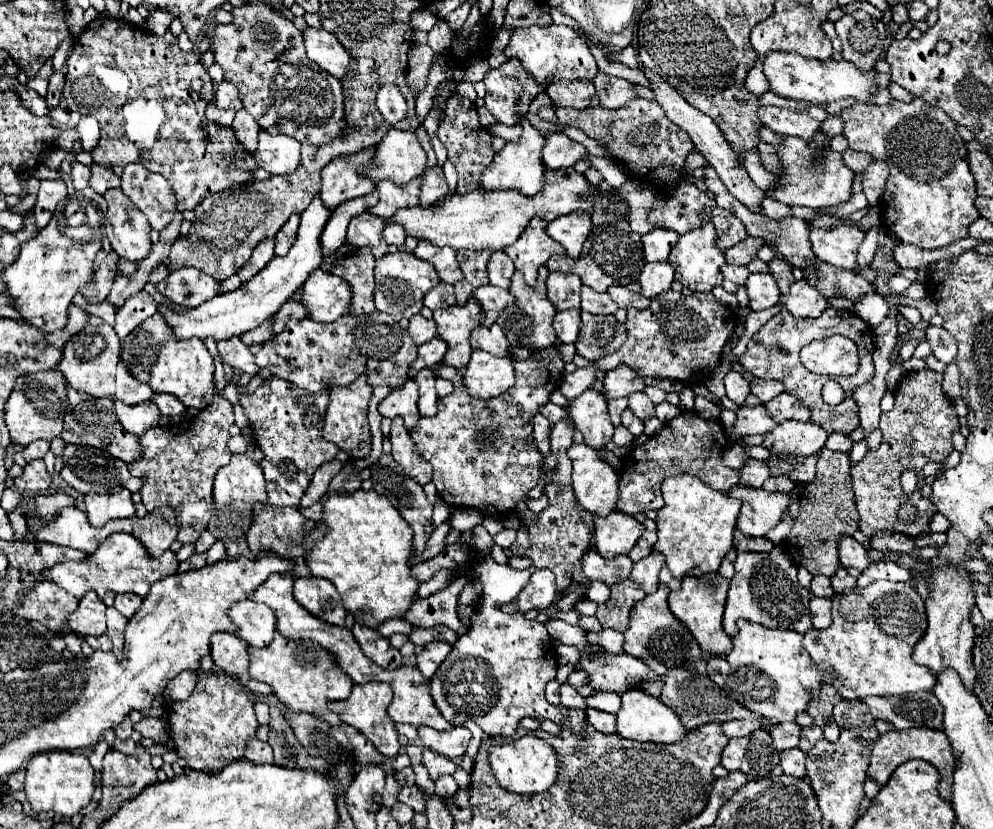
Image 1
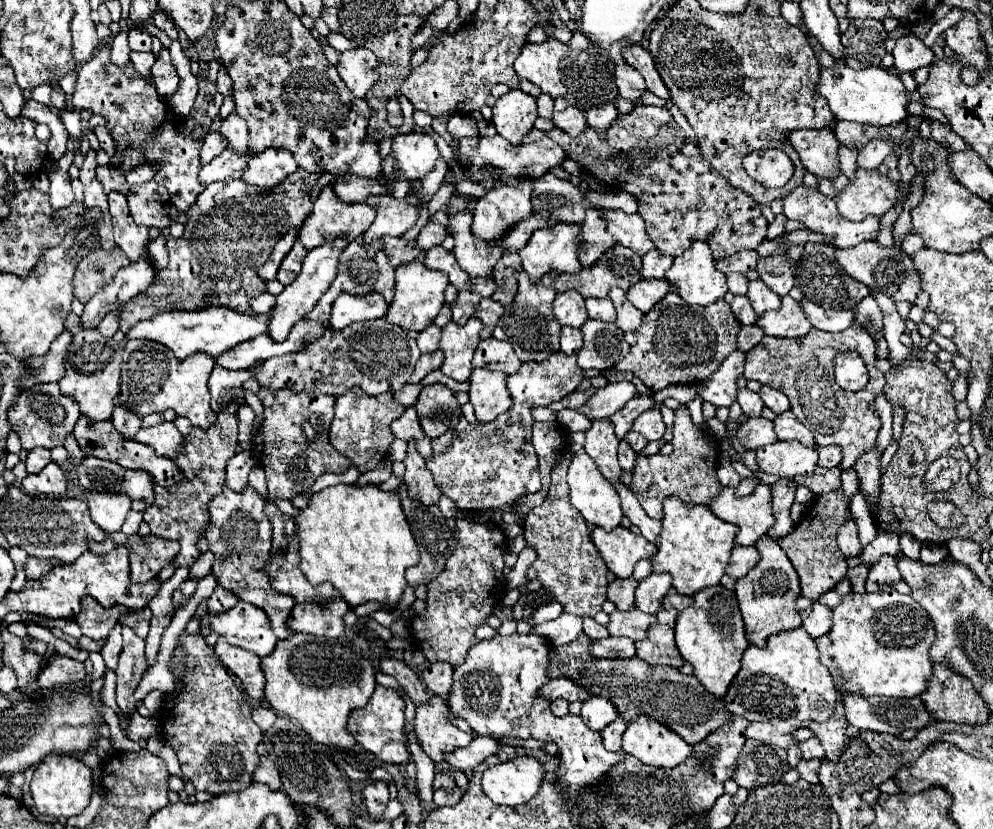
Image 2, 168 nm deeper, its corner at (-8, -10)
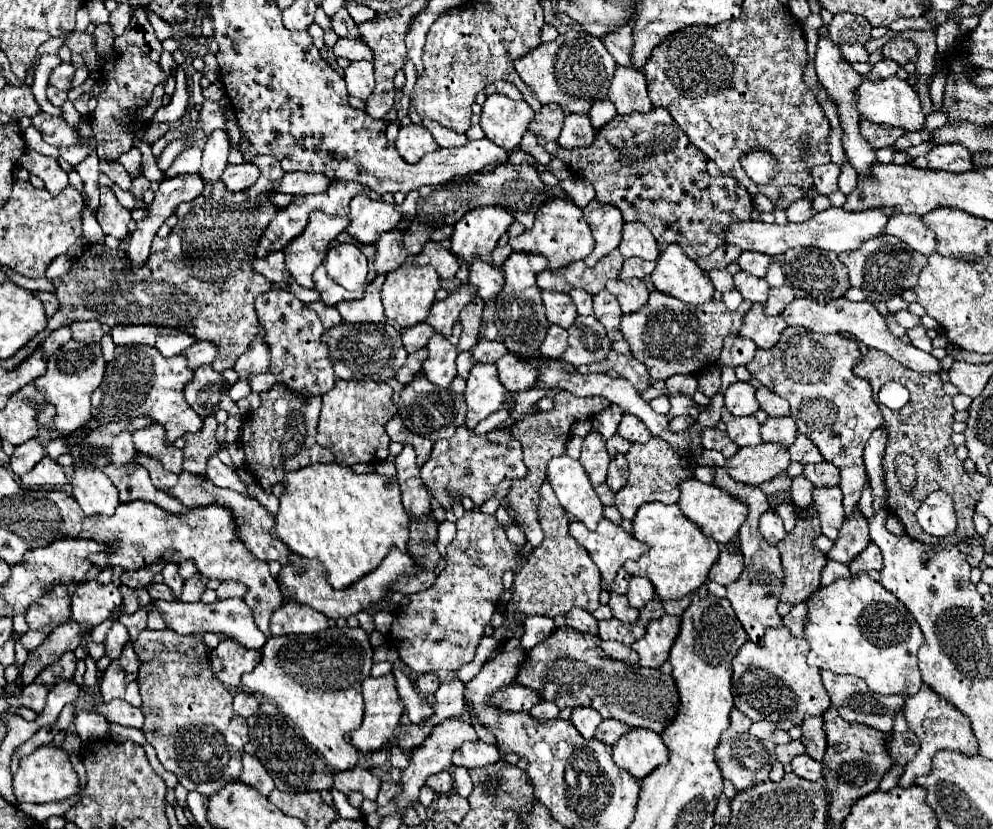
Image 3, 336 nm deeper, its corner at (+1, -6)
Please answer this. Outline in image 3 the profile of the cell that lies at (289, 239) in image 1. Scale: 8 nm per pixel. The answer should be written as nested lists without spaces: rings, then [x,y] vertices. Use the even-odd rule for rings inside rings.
[[[270,252],[264,258],[256,258],[252,262],[252,268],[256,268],[256,272],[260,272],[270,282],[282,282],[282,280],[290,278],[290,272],[284,264],[284,254],[282,252]]]

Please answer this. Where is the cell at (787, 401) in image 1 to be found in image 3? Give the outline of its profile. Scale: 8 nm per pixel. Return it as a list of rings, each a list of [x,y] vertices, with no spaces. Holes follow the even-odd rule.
[[[784,416],[784,418],[768,418],[762,428],[760,428],[760,434],[762,434],[762,440],[764,442],[774,442],[774,444],[784,444],[786,448],[794,442],[796,438],[796,424],[790,416]]]

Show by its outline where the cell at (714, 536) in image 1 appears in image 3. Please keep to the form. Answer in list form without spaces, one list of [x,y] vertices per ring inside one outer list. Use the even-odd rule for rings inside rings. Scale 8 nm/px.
[[[642,504],[632,522],[632,536],[638,542],[644,542],[648,546],[648,552],[644,552],[638,560],[624,564],[630,576],[648,578],[654,586],[656,596],[662,600],[680,600],[706,582],[708,570],[720,556],[720,546],[716,540],[706,538],[700,528],[690,522],[678,504]]]

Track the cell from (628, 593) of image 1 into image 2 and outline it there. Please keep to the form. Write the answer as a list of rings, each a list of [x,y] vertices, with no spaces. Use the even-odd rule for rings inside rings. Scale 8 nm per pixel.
[[[637,606],[629,612],[621,612],[615,610],[611,614],[611,620],[607,624],[607,630],[611,636],[627,636],[631,640],[643,640],[647,634],[647,628],[651,624],[655,624],[657,618],[653,614],[645,614],[641,612]]]

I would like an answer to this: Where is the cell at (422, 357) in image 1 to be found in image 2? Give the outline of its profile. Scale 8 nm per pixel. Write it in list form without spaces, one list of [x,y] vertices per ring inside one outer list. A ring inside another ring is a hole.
[[[435,350],[431,354],[421,354],[421,358],[419,358],[419,362],[417,362],[417,366],[415,366],[413,374],[411,374],[411,382],[419,384],[429,372],[441,368],[443,360],[445,360],[445,356],[443,356],[441,350]]]

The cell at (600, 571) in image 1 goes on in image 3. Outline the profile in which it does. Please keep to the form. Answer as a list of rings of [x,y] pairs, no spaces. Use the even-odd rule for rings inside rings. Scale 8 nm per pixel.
[[[610,594],[610,608],[614,612],[614,618],[622,620],[622,622],[636,622],[638,620],[638,610],[632,610],[632,606],[628,604],[628,598],[624,594]]]

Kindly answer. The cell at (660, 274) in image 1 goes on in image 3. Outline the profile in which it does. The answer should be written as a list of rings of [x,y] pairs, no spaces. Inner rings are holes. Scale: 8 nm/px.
[[[630,278],[630,280],[608,280],[606,290],[616,296],[620,302],[622,314],[632,314],[640,310],[648,302],[648,288],[640,278]]]

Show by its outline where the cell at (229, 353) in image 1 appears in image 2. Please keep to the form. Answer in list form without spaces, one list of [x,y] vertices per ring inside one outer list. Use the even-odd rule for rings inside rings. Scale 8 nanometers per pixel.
[[[219,364],[213,366],[209,378],[211,408],[213,412],[233,412],[233,398],[241,394],[243,382],[253,378],[253,370],[227,370]]]

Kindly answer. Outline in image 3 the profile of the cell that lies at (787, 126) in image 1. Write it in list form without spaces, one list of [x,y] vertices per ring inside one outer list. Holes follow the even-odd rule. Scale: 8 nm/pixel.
[[[822,164],[812,168],[812,178],[814,178],[814,188],[820,194],[830,194],[838,190],[838,176],[840,176],[840,166],[836,164]]]

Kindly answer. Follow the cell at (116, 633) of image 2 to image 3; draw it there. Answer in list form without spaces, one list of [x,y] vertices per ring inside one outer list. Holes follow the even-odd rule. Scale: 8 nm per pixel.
[[[114,622],[114,626],[110,628],[110,632],[108,632],[108,636],[106,636],[106,654],[108,654],[110,658],[118,658],[128,644],[130,644],[128,630],[124,628],[124,624]]]

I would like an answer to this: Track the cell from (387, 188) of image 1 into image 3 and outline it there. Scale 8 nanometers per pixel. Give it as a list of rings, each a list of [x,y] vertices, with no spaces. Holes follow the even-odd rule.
[[[354,196],[350,202],[350,224],[346,232],[360,244],[374,244],[382,232],[392,230],[402,214],[386,202],[374,202],[368,196]]]

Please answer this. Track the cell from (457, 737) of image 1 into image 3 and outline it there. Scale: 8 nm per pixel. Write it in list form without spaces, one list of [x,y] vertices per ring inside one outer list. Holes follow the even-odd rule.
[[[480,740],[478,742],[466,742],[452,756],[454,766],[464,766],[464,768],[490,766],[490,764],[496,764],[498,760],[500,760],[498,748],[490,746],[490,744],[484,744]]]

